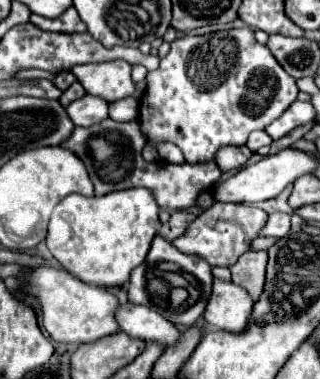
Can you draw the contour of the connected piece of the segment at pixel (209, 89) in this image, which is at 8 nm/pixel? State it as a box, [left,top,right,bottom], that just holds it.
[139,27,297,165]

